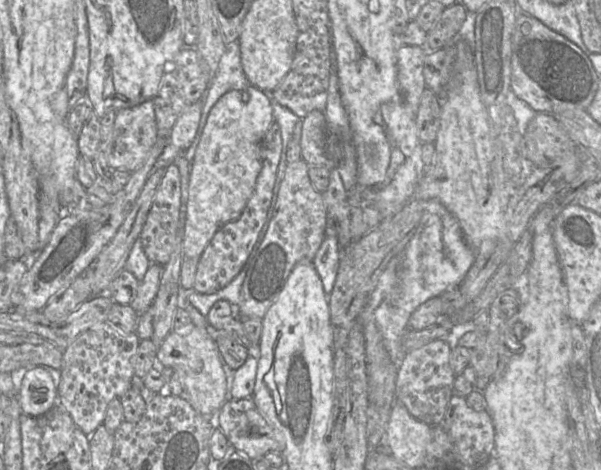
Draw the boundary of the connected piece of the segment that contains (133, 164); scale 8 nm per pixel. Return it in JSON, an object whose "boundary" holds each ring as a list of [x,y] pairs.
{"boundary":[[[147,100],[139,105],[116,111],[113,131],[110,138],[101,147],[104,149],[111,170],[121,169],[130,173],[137,170],[146,160],[157,140],[154,105]]]}

